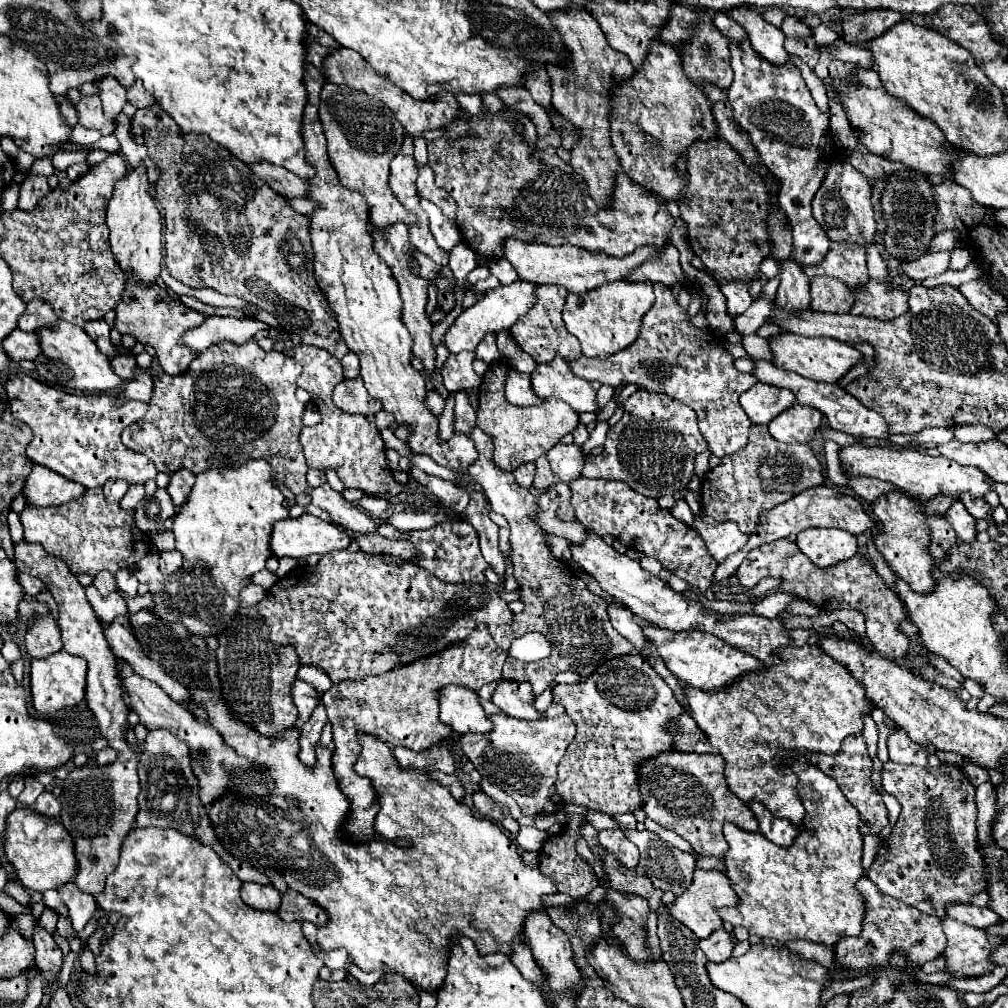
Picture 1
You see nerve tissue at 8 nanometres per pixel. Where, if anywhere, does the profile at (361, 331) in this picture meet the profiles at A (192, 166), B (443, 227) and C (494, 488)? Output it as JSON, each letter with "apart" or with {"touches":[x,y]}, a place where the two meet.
{"A":{"touches":[323,290]},"B":"apart","C":{"touches":[476,450]}}

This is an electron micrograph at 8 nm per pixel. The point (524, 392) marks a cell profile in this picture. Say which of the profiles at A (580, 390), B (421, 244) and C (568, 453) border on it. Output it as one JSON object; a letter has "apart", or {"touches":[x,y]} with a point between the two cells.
{"A":{"touches":[535,390]},"B":"apart","C":"apart"}

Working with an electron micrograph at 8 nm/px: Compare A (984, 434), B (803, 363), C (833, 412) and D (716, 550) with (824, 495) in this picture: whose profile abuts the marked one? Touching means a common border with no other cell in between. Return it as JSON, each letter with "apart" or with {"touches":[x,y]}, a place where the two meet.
{"A":"apart","B":"apart","C":"apart","D":{"touches":[737,552]}}

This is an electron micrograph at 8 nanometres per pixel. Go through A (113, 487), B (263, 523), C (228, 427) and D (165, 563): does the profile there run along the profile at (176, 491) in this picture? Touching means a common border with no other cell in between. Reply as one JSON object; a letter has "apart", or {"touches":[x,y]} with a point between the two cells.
{"A":"apart","B":{"touches":[189,494]},"C":{"touches":[185,469]},"D":"apart"}

